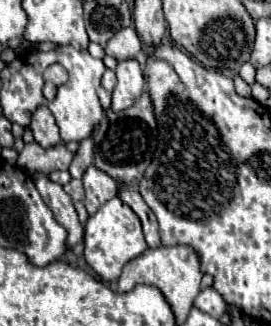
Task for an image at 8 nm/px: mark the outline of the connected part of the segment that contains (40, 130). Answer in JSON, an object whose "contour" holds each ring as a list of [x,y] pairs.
{"contour":[[[39,105],[39,107],[35,109],[29,127],[31,127],[33,135],[35,135],[35,141],[37,141],[41,147],[53,147],[53,145],[57,145],[57,143],[61,141],[61,137],[59,137],[59,127],[55,125],[53,113],[51,113],[47,107],[43,107],[43,105]]]}

